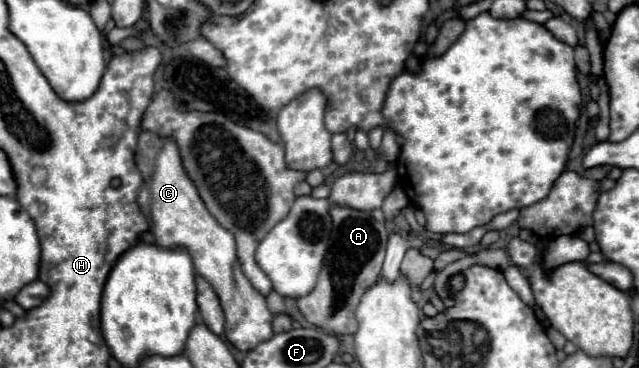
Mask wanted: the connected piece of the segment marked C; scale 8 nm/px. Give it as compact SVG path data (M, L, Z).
M141 132L137 144L137 168L143 176L143 196L139 194L139 206L147 206L147 218L151 222L151 232L155 242L163 248L185 248L193 258L193 268L201 274L221 300L225 314L225 338L241 352L253 350L257 344L271 340L271 320L273 314L251 282L241 272L241 264L235 252L235 238L225 230L205 208L197 194L195 184L187 178L177 144L169 138L159 138L151 132Z

